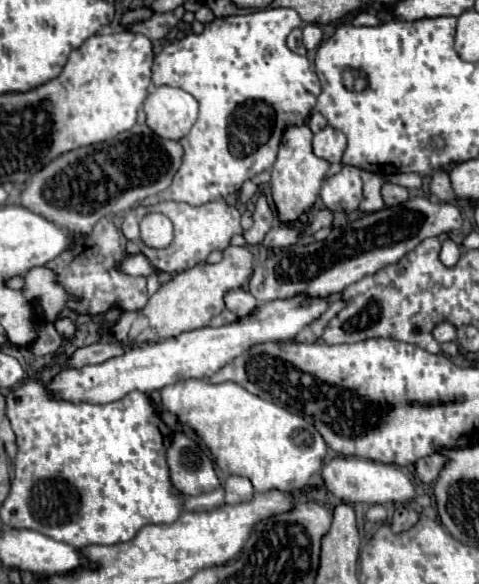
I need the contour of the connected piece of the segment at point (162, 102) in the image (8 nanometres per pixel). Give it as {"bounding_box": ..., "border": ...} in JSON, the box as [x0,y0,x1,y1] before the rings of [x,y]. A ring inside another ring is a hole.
{"bounding_box":[143,87,197,139],"border":[[[157,87],[143,103],[149,129],[163,139],[181,139],[197,121],[197,101],[175,87]]]}

